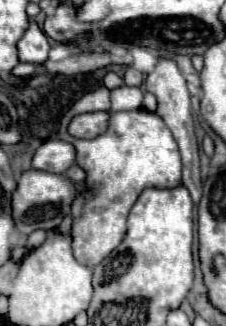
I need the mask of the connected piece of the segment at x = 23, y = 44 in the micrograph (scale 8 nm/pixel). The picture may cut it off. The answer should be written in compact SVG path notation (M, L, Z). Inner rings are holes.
M30 23L24 37L18 41L18 59L22 63L42 65L48 59L48 49L50 45L44 31L36 23Z

